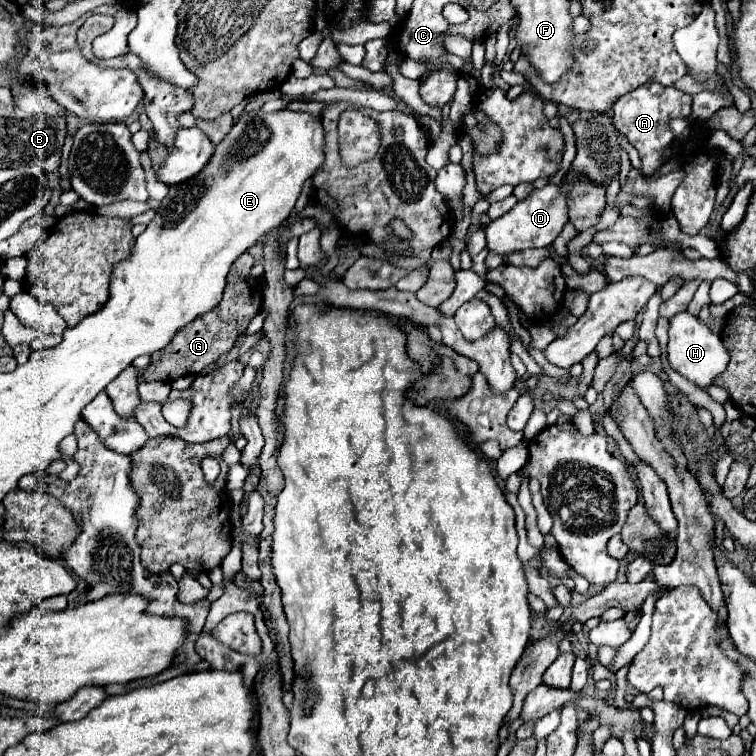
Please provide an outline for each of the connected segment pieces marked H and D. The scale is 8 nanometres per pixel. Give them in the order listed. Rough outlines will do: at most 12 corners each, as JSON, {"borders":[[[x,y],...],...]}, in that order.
{"borders":[[[682,311],[670,317],[670,367],[698,387],[726,369],[720,335]],[[570,185],[534,189],[484,225],[488,249],[548,247],[568,223]]]}

